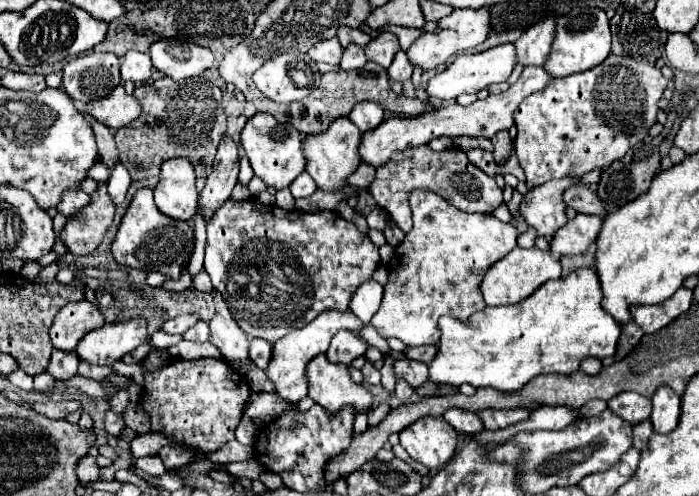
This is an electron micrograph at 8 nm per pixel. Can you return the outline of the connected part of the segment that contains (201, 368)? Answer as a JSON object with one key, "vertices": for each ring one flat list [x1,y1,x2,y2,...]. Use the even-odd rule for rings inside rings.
{"vertices":[[201,357,193,361,171,361,157,371,147,371,141,407,151,417,153,433,163,433,201,453,211,453,235,439,235,427,243,417,249,395,251,387,247,379,225,359]]}

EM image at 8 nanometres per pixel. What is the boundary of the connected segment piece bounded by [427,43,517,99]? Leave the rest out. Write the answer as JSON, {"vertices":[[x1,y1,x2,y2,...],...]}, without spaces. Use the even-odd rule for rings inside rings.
{"vertices":[[513,43,499,45,499,47,487,49,483,53,475,53,475,55,459,55,445,71,441,71,439,75,435,75,429,81,427,95,439,97,439,99,457,99,463,93,479,93,481,89,489,87,491,83,507,81,515,65,517,65,517,53,515,53]]}

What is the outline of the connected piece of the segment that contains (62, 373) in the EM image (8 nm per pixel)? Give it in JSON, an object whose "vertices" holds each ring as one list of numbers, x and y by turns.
{"vertices":[[53,351,47,373,51,373,59,381,67,381,77,373,77,365,79,365,79,357,77,357,75,351,71,351,71,353]]}

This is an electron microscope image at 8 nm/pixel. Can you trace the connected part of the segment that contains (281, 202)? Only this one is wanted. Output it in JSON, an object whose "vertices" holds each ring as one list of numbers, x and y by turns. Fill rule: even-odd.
{"vertices":[[289,189,277,191,275,199,277,199,277,207,281,207,281,209,287,209,287,211,295,209,295,197,291,195,291,191,289,191]]}

